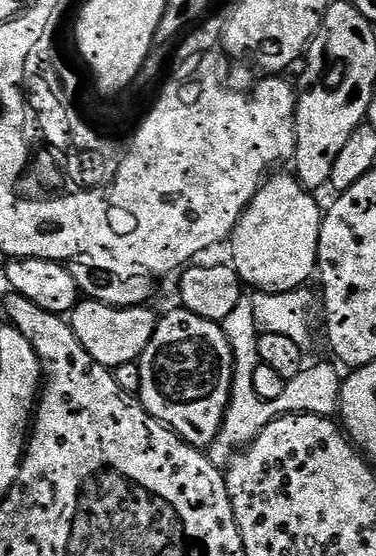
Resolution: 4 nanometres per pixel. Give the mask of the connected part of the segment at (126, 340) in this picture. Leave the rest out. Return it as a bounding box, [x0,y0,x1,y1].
[68,298,159,368]

